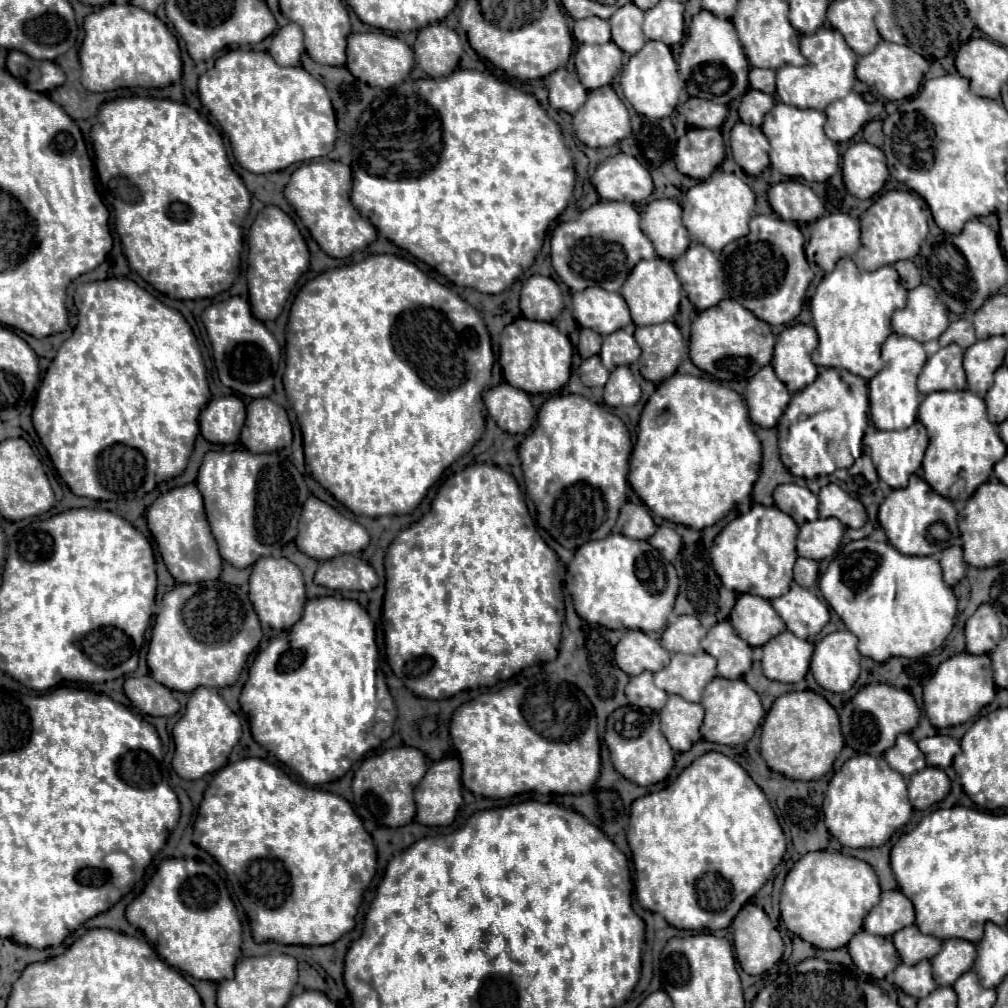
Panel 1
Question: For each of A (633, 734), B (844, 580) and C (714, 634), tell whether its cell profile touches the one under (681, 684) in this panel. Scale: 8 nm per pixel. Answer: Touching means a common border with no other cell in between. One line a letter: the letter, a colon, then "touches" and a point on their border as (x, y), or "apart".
A: apart
B: apart
C: touches (713, 656)

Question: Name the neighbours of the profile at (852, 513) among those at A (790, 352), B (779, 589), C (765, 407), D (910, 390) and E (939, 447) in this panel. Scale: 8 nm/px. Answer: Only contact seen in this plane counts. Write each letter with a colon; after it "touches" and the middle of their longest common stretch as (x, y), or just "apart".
A: apart
B: apart
C: apart
D: apart
E: apart

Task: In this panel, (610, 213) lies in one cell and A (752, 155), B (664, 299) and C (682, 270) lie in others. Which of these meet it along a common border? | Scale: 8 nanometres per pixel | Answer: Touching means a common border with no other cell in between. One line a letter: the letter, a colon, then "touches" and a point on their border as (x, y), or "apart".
A: apart
B: touches (632, 270)
C: apart

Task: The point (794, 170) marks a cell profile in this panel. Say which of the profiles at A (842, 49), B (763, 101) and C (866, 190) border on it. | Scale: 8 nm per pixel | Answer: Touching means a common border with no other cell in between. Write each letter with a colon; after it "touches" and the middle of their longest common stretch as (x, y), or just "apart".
A: touches (799, 107)
B: touches (767, 113)
C: touches (840, 160)

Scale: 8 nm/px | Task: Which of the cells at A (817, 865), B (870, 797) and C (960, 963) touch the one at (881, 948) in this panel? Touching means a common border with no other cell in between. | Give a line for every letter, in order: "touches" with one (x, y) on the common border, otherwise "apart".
A: touches (852, 937)
B: apart
C: apart

